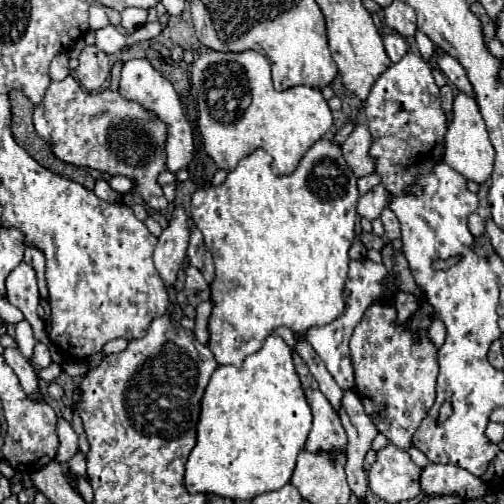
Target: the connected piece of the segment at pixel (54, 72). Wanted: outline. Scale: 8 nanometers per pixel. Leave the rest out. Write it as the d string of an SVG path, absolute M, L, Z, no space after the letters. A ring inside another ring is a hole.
M55 56L55 60L51 62L51 80L63 80L69 74L69 58L65 56Z

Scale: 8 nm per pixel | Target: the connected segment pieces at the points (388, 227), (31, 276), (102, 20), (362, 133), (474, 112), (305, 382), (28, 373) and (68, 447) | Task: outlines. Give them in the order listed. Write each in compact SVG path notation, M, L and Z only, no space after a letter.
M385 208L385 210L383 210L383 214L381 214L381 222L383 222L383 226L385 226L385 236L387 236L389 240L401 238L399 220L397 220L397 216L395 216L389 208Z
M21 262L5 280L5 298L17 306L25 320L33 326L33 332L35 332L35 338L43 344L49 346L51 350L51 358L53 362L61 364L61 354L55 350L55 346L51 344L47 332L45 332L45 322L37 316L35 308L39 306L39 290L37 290L37 278L35 278L35 270Z
M93 4L91 10L89 10L89 26L91 26L91 30L105 28L107 24L109 24L109 20L107 20L107 14L103 12L103 8L97 6L97 4Z
M365 124L355 126L349 138L341 144L343 158L347 160L347 166L353 170L357 178L375 172L373 160L369 158L369 146L371 146L371 134Z
M459 92L455 96L455 102L453 102L453 120L451 120L447 136L445 136L445 156L443 156L443 160L455 172L459 172L465 180L473 180L477 184L483 184L483 182L489 180L489 176L493 172L493 158L495 158L495 150L489 142L485 122L479 114L477 102L473 98L469 98L467 94Z
M295 356L295 370L301 380L307 404L311 406L311 412L313 412L313 428L305 442L305 450L307 452L333 452L333 450L343 452L343 426L337 412L321 392L311 390L313 376L299 356Z
M5 348L5 350L3 350L3 358L5 358L5 362L15 370L15 374L19 376L23 390L25 390L31 398L35 398L37 392L39 392L39 386L37 386L39 380L37 380L37 376L35 376L31 364L19 354L17 348Z
M59 418L57 434L59 434L59 442L61 444L59 444L59 450L57 450L57 458L55 460L59 464L67 464L75 456L75 452L79 450L77 448L77 434L71 428L71 424L67 420L63 420L63 418Z

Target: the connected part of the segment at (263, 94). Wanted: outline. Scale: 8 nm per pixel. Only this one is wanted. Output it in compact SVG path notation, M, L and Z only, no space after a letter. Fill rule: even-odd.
M207 50L191 64L191 80L199 108L203 146L217 168L233 170L241 158L261 148L273 158L275 174L287 176L295 172L307 148L321 140L333 124L321 90L295 86L277 92L271 82L267 58L253 50L241 54Z

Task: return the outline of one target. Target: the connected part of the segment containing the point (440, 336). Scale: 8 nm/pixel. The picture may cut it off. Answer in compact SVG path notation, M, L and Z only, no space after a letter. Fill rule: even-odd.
M433 320L433 324L431 324L429 330L427 330L427 338L433 340L433 344L435 344L437 348L443 346L443 342L445 342L445 326L443 326L441 320Z

